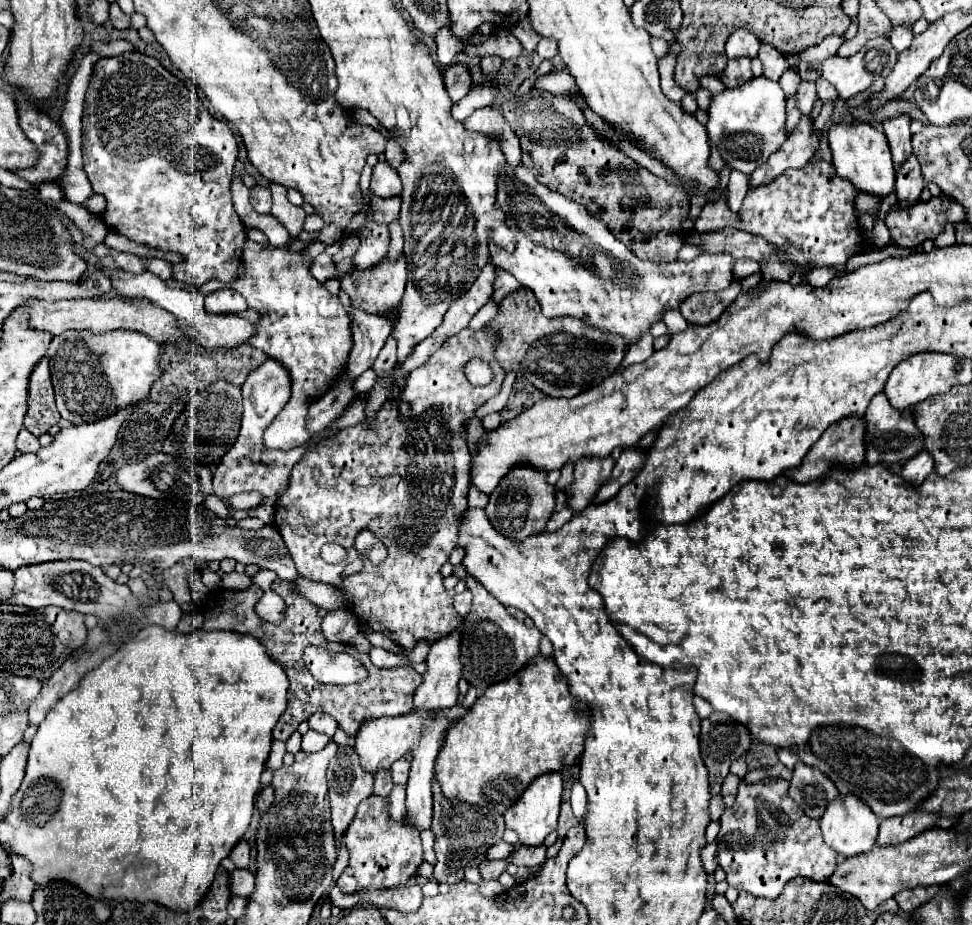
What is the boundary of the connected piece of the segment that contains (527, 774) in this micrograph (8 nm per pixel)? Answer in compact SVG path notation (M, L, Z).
M540 654L526 672L518 672L518 676L510 676L510 680L504 680L502 684L494 684L494 688L486 688L468 714L446 732L444 746L434 764L434 780L448 800L460 800L504 814L538 774L564 770L582 754L588 726L586 716L574 712L568 682L560 676L558 666L552 658Z

